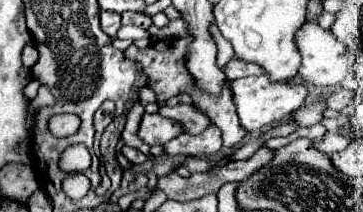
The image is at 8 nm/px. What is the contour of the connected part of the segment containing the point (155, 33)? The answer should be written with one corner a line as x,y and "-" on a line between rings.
182,19
171,20
169,24
163,28
152,25
148,31
153,42
163,39
181,38
189,35
188,25

